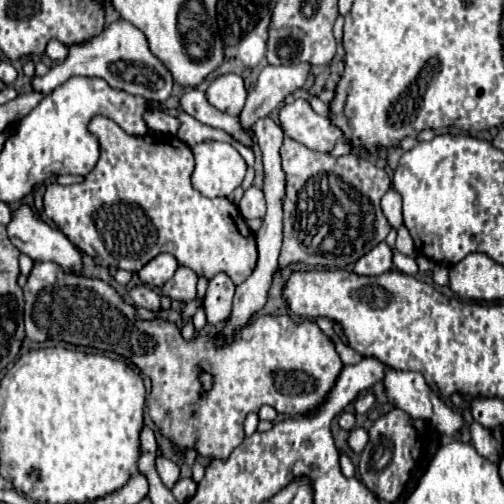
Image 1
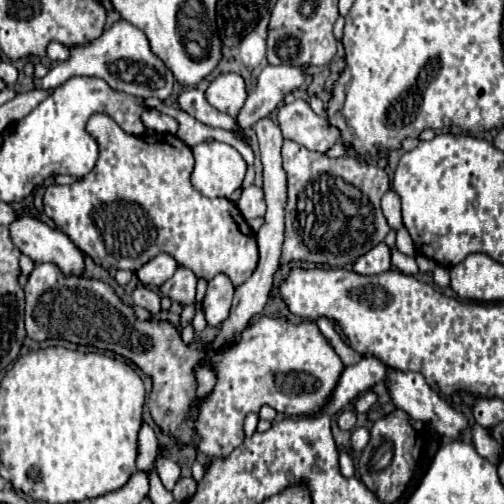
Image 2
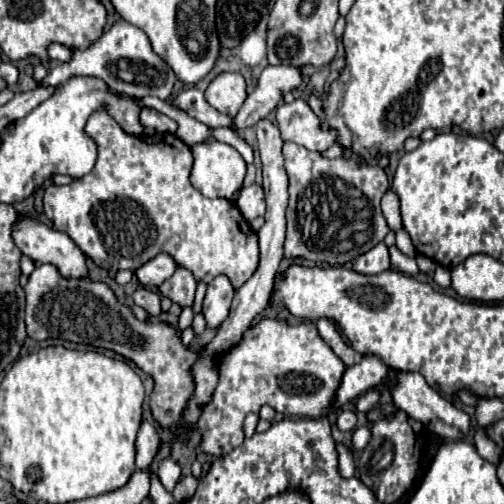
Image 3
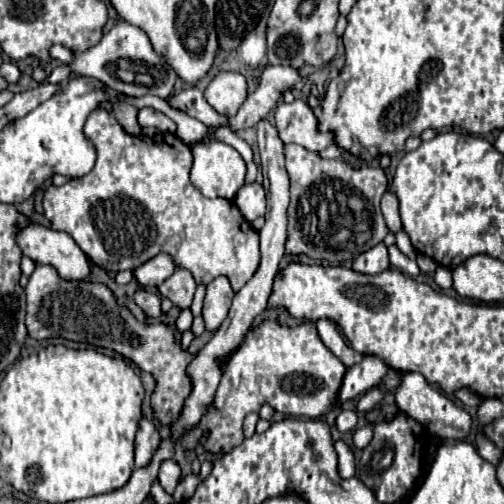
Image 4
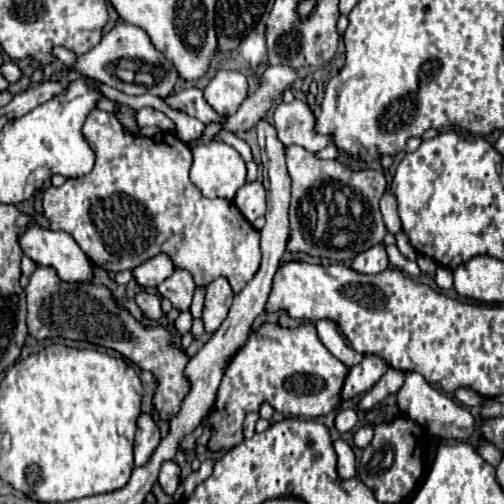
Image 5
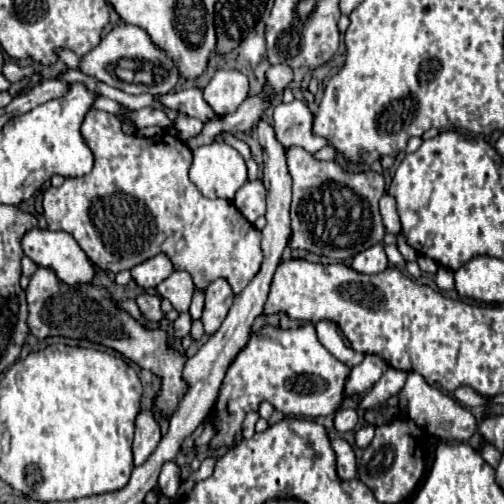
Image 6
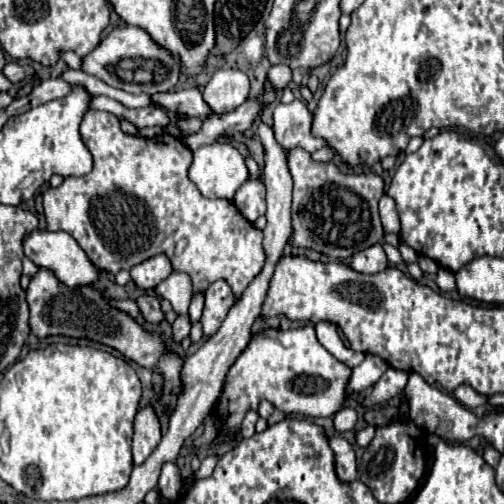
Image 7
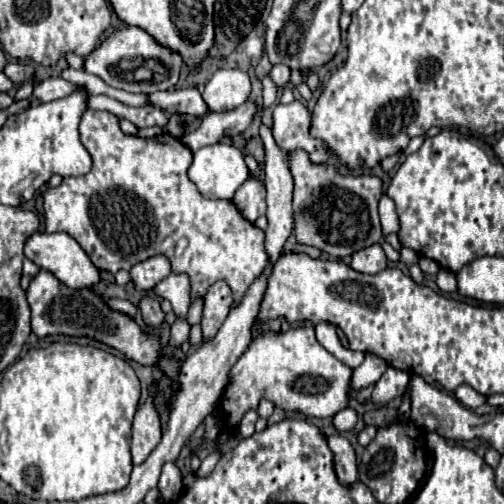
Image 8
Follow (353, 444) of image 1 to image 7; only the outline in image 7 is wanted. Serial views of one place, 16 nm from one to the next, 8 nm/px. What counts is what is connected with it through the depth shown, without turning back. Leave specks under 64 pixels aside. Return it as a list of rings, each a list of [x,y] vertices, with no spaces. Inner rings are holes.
[[[364,426],[362,430],[358,430],[356,432],[356,444],[358,446],[362,446],[362,448],[366,448],[370,442],[372,442],[372,438],[374,438],[374,426]]]

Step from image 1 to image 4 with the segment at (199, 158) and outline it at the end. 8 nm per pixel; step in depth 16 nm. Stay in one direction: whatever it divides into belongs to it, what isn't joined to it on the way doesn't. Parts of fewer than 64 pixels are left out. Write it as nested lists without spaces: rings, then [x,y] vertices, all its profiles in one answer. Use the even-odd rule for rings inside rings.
[[[208,140],[192,146],[194,166],[190,172],[192,184],[206,198],[232,200],[244,184],[246,162],[228,144],[220,140]]]

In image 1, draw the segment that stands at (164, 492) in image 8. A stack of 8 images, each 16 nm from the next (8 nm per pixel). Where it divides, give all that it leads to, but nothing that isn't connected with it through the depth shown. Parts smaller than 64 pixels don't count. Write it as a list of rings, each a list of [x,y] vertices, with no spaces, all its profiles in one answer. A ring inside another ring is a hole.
[[[160,456],[160,464],[158,464],[158,472],[160,472],[160,478],[164,482],[166,488],[172,488],[176,484],[176,480],[180,478],[180,470],[176,466],[176,462]]]

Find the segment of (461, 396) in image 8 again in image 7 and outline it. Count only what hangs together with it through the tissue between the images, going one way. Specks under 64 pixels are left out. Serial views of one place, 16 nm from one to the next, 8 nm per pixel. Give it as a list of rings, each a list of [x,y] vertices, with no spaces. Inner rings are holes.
[[[460,386],[460,388],[456,388],[454,398],[456,398],[458,402],[462,402],[464,406],[468,406],[468,408],[476,408],[476,406],[486,404],[486,396],[478,394],[478,392],[476,392],[474,388],[470,388],[470,386]]]

